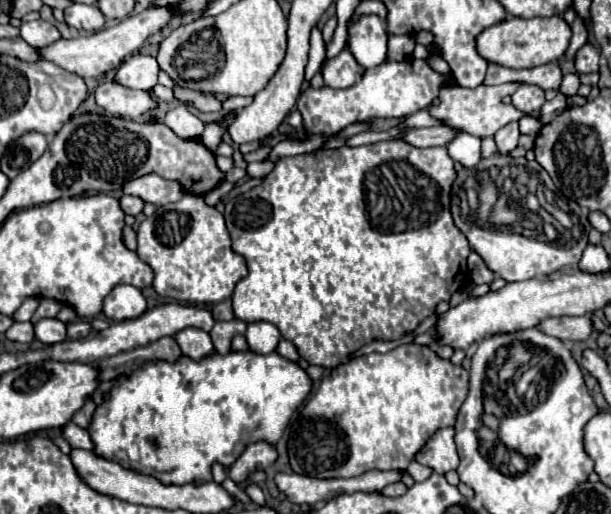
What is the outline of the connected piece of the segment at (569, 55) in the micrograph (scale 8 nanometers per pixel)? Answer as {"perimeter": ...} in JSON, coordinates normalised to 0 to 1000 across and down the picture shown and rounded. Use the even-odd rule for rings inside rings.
{"perimeter":[[[948,35],[938,43],[935,58],[938,58],[938,74],[935,74],[935,86],[931,86],[931,93],[928,93],[928,101],[921,105],[918,117],[938,117],[941,105],[948,101],[948,93],[954,86],[961,86],[961,58],[957,58],[957,51],[954,51],[954,43]]]}

